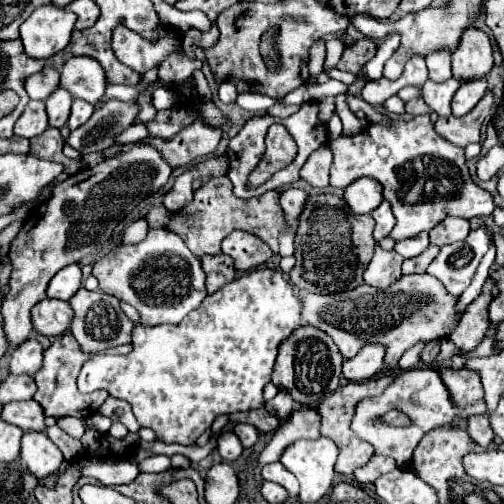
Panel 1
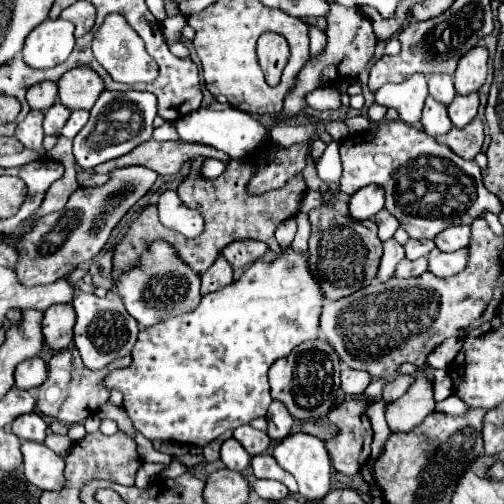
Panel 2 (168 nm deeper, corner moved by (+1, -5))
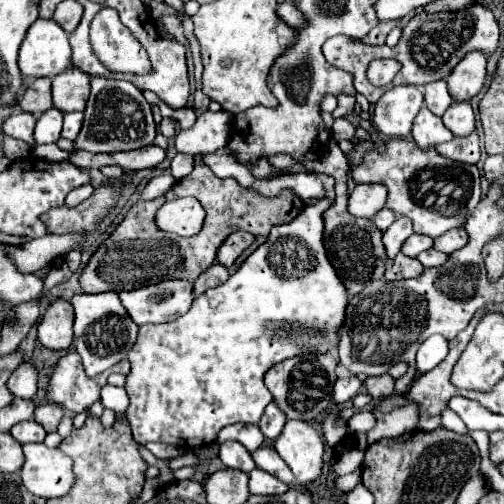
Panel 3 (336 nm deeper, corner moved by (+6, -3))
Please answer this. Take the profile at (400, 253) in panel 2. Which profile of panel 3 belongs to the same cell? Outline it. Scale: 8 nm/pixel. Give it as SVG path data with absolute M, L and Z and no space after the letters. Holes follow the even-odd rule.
M398 218L398 220L384 232L384 236L382 236L382 242L384 242L384 246L386 246L386 256L392 260L392 258L400 252L404 240L406 240L408 236L412 236L412 234L414 234L412 222L410 222L408 218Z

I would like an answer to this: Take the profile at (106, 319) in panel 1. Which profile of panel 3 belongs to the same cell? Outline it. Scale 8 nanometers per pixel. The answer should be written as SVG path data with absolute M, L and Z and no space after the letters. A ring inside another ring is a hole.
M102 292L102 294L74 294L70 300L76 312L74 320L74 348L82 358L84 370L88 376L96 376L130 352L130 348L136 344L136 332L138 326L132 322L124 306L120 304L120 298L116 292Z

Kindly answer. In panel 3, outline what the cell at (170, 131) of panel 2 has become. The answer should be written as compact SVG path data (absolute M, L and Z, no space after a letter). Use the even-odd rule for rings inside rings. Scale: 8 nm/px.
M177 153L171 162L171 173L178 181L190 174L193 167L193 156L184 153Z

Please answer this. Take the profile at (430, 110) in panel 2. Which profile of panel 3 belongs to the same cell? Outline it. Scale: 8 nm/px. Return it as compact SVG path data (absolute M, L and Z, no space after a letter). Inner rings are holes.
M422 106L412 126L412 138L420 148L428 148L452 140L452 132L444 126L440 116L432 114L426 106Z

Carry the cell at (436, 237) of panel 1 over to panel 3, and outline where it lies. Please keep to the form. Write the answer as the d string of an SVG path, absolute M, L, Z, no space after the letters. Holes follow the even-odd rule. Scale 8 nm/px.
M460 226L460 228L452 228L452 230L448 230L444 236L436 238L436 240L434 240L434 248L440 250L440 252L444 252L444 254L452 254L452 252L456 252L458 248L466 246L466 242L468 242L468 234L466 234L466 230Z

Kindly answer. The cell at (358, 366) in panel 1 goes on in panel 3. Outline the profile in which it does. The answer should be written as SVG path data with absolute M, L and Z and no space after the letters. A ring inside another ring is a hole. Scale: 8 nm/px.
M350 376L350 378L338 378L334 384L334 402L342 404L352 400L362 388L362 382L358 376Z

